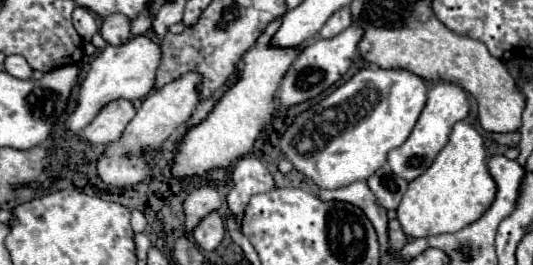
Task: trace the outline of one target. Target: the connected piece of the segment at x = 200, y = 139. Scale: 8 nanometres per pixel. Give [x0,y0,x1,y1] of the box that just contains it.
[170,17,304,177]

